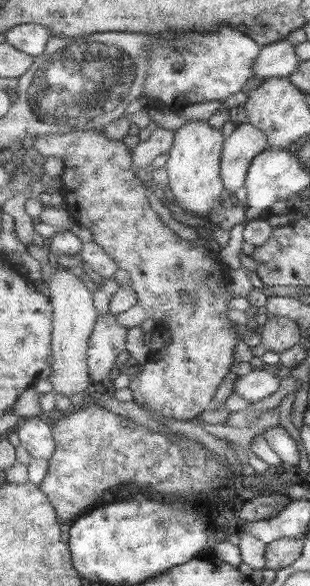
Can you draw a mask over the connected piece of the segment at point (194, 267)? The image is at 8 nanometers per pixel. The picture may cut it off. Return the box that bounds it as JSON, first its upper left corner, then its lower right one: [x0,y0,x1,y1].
[33,128,242,420]

